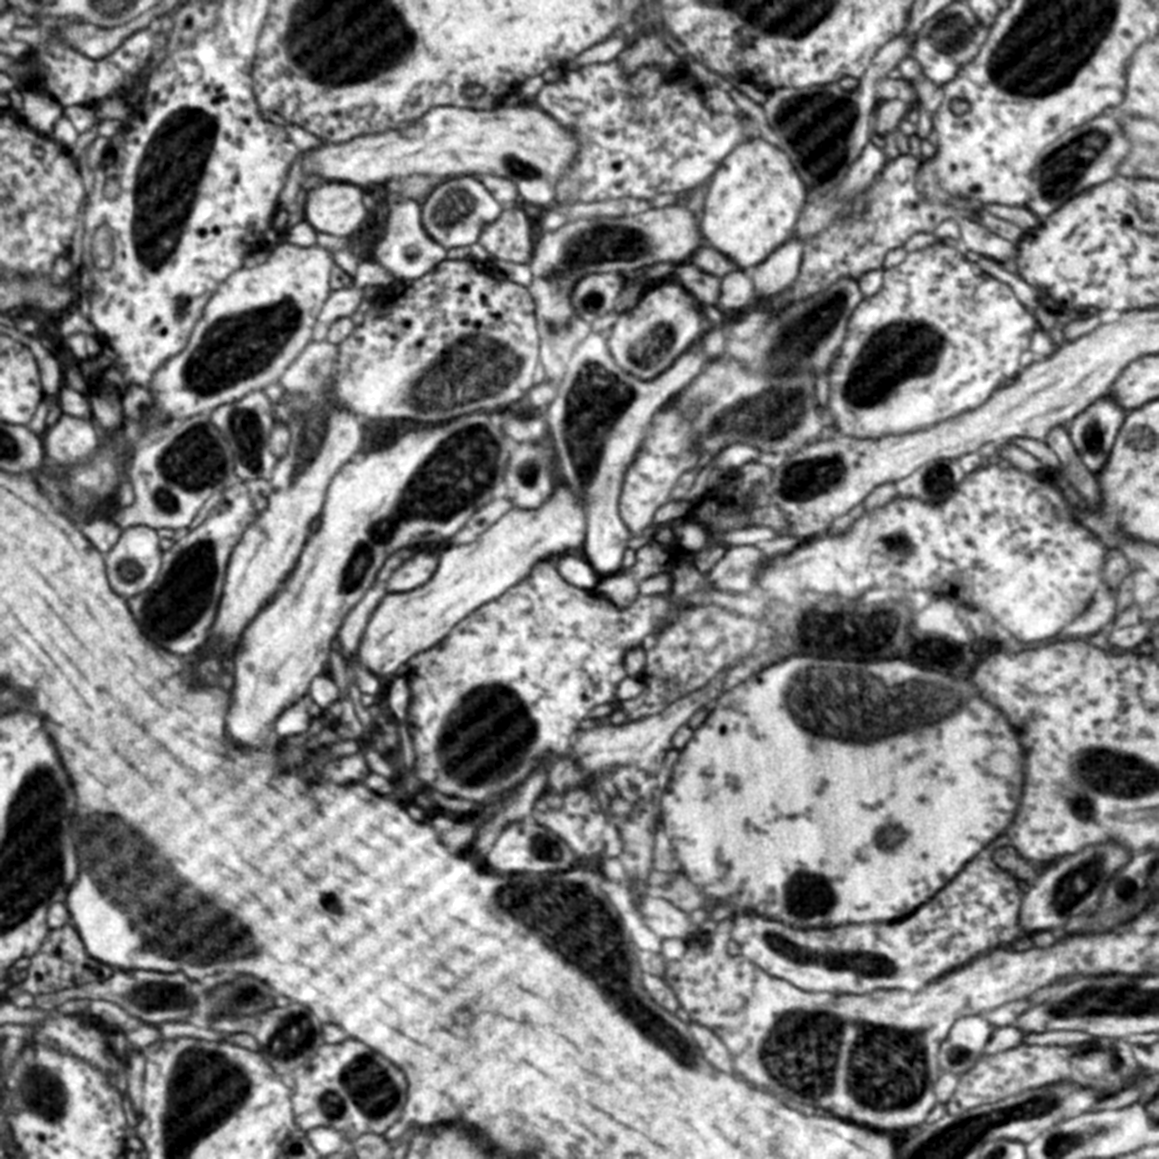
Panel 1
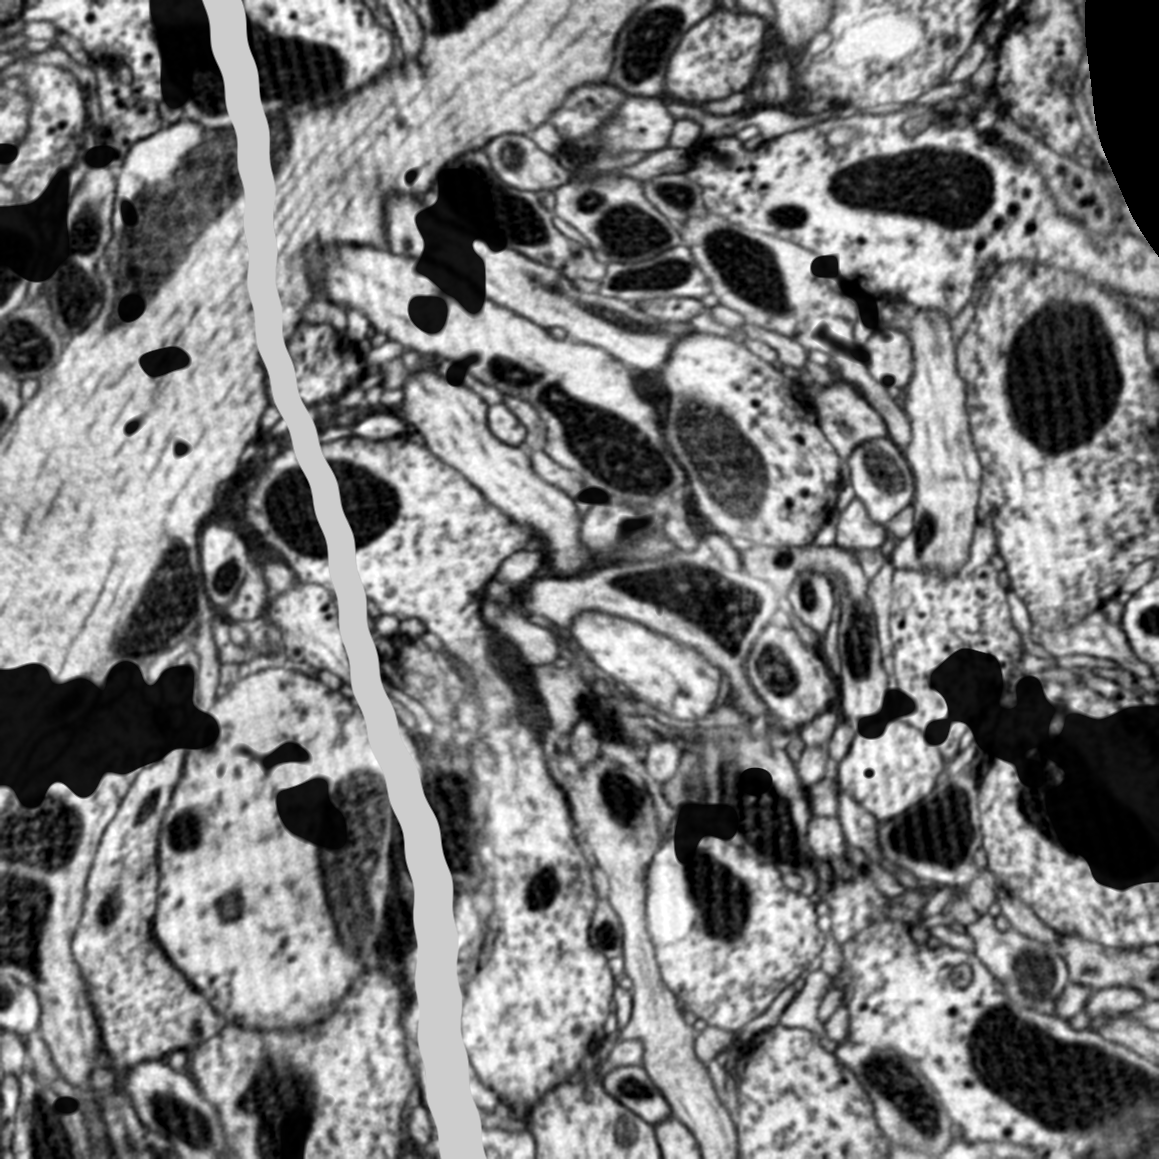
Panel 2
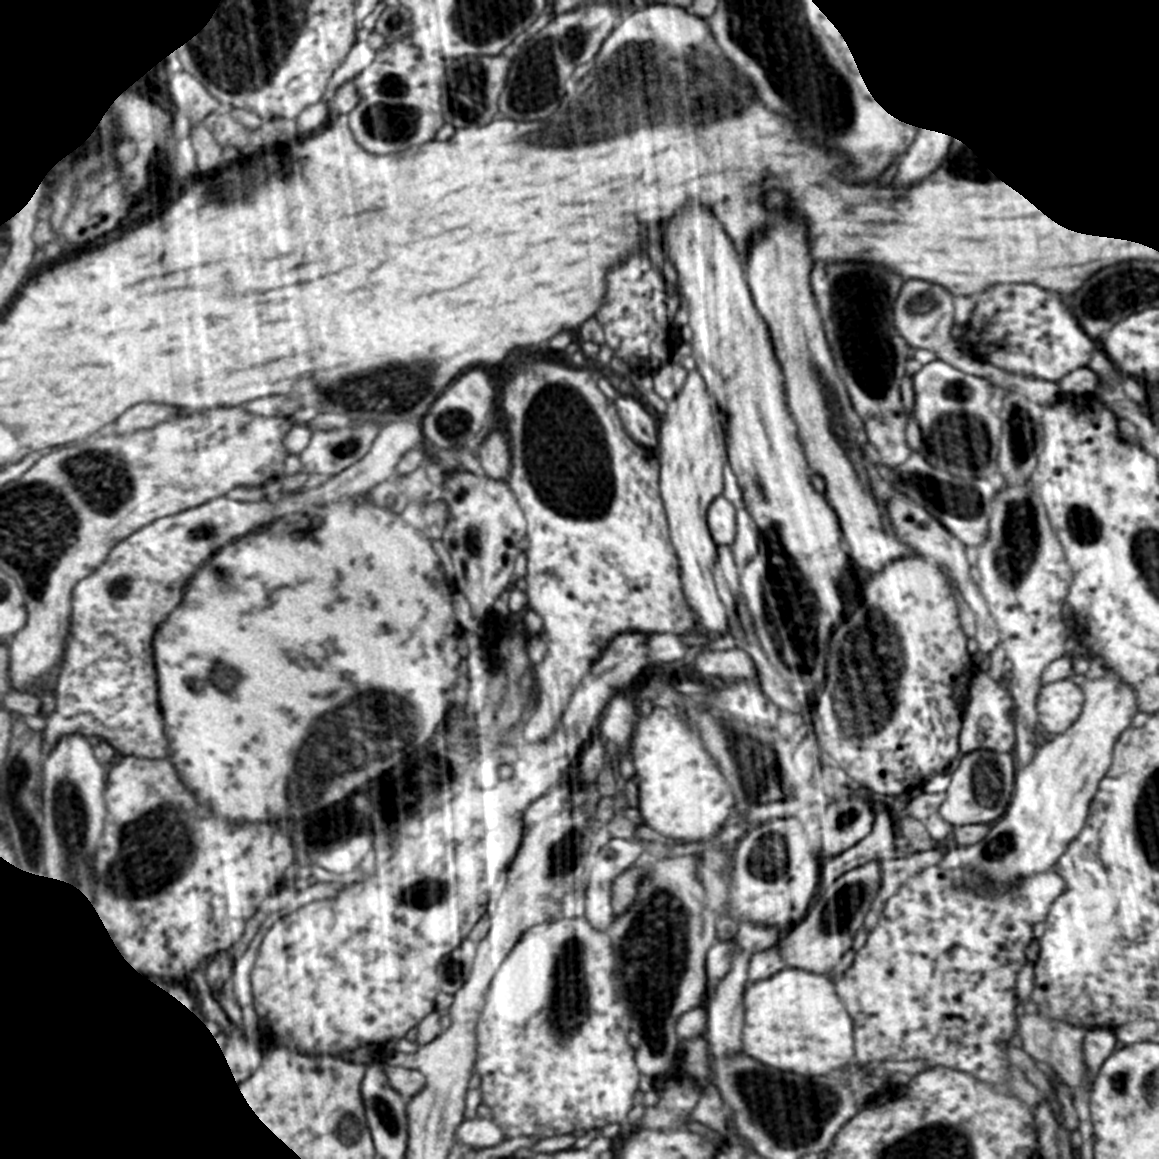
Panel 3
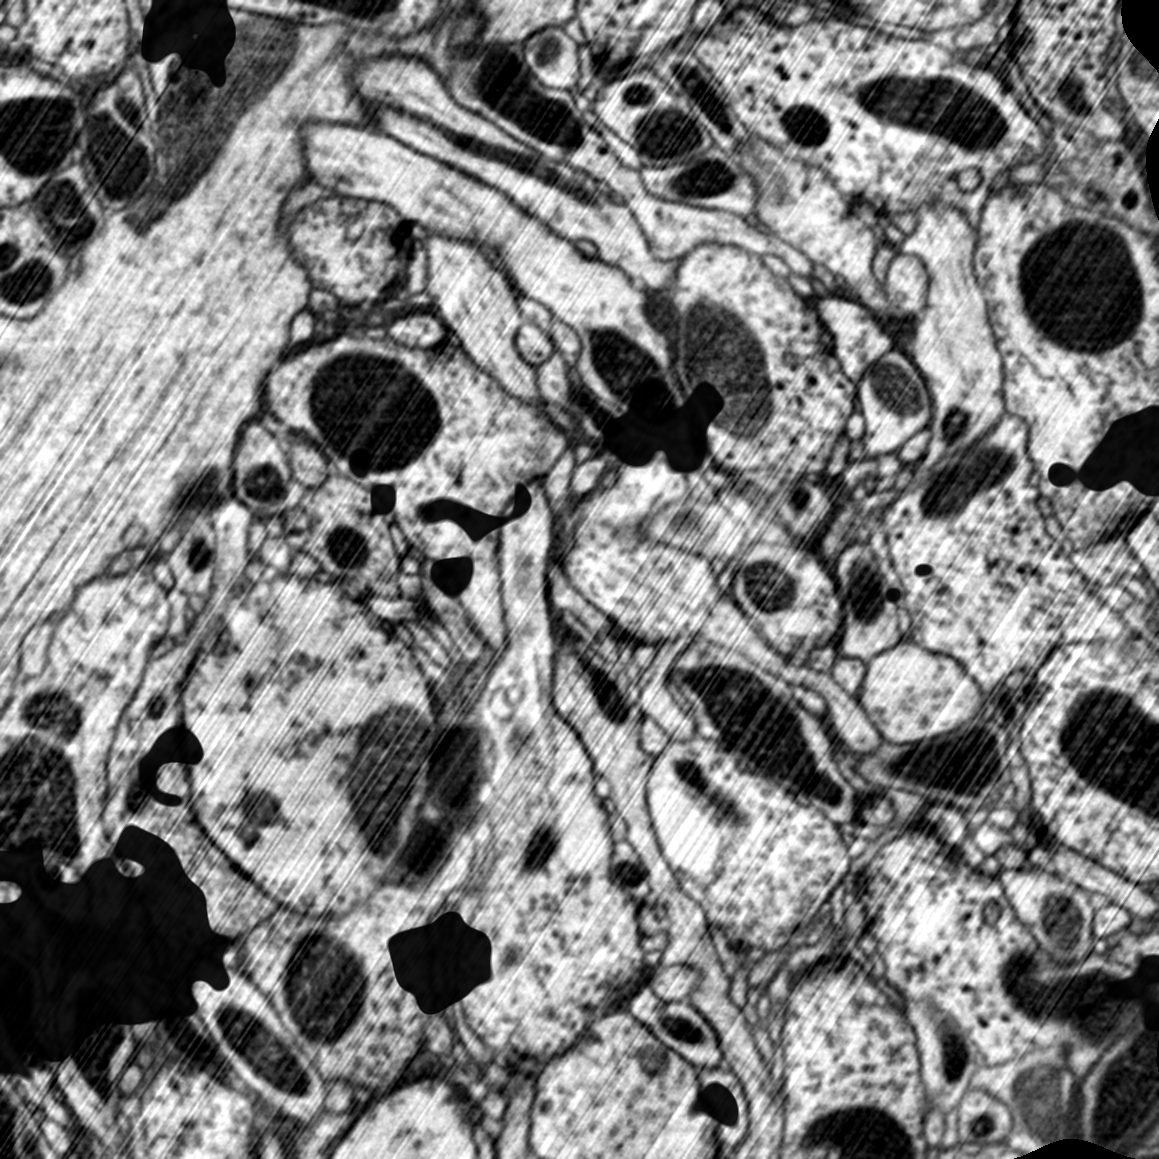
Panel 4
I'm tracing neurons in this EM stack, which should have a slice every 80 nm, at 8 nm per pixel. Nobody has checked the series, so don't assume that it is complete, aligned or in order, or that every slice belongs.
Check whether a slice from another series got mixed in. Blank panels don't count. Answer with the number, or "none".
none

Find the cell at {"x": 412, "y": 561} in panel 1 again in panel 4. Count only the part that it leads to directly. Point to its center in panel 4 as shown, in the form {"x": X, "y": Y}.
{"x": 531, "y": 343}

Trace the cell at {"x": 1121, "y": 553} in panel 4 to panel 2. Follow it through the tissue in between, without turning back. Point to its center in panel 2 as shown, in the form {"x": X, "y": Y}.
{"x": 1092, "y": 636}

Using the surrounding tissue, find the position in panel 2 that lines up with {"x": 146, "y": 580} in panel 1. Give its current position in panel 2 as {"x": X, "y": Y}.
{"x": 505, "y": 174}

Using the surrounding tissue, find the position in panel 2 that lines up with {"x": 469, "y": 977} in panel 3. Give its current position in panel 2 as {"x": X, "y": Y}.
{"x": 623, "y": 931}

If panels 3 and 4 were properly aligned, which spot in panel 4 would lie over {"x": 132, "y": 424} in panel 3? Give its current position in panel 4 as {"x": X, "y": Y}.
{"x": 41, "y": 650}

